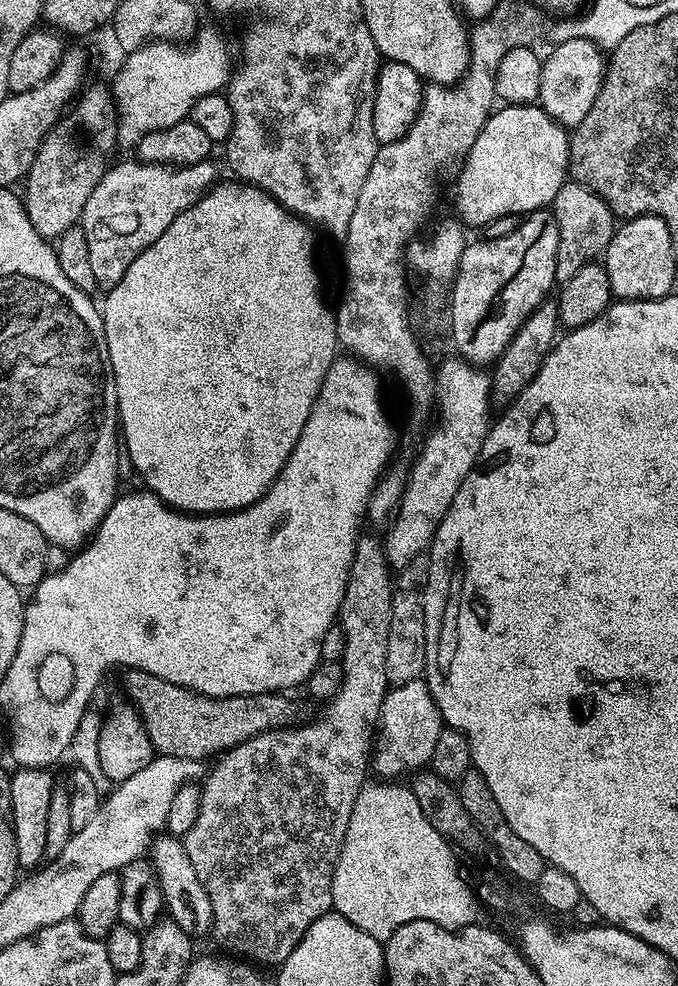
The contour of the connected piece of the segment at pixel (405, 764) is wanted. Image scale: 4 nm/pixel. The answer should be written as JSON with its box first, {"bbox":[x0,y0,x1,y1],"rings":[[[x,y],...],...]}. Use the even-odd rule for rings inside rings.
{"bbox":[374,679,445,778],"rings":[[[423,679],[411,680],[405,684],[397,684],[395,686],[389,687],[388,693],[384,696],[384,701],[382,702],[382,710],[380,711],[380,723],[378,725],[378,747],[374,752],[374,772],[377,772],[377,777],[380,778],[404,778],[404,776],[409,772],[409,774],[415,773],[417,770],[423,769],[425,765],[429,763],[434,754],[434,745],[438,742],[438,734],[445,728],[445,723],[443,718],[440,716],[440,711],[438,706],[434,702],[434,698],[430,694],[427,683]]]}

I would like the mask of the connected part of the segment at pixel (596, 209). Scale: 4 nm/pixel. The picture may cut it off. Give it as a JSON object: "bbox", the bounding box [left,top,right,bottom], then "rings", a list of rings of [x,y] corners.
{"bbox":[550,182,618,286],"rings":[[[565,182],[558,190],[550,205],[553,218],[558,222],[558,254],[556,255],[556,284],[563,286],[567,280],[574,278],[582,266],[599,261],[608,249],[608,243],[617,230],[618,220],[613,216],[610,206],[594,190],[575,182]]]}

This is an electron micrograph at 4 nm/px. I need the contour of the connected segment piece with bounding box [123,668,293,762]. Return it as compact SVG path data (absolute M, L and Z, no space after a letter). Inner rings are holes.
M129 668L123 673L124 692L128 695L131 707L144 724L146 734L150 738L153 749L159 755L186 758L187 760L207 761L207 756L223 754L229 748L238 746L261 732L271 732L273 728L286 728L293 723L292 704L287 695L280 692L263 692L249 696L204 696L193 688L183 688L174 682L166 682L166 678L158 678L158 674L150 674L146 670Z

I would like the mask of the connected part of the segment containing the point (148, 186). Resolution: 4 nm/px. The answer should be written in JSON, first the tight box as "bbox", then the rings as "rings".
{"bbox":[82,158,217,290],"rings":[[[131,158],[125,164],[121,162],[113,163],[108,169],[107,174],[94,186],[94,194],[86,198],[84,215],[82,217],[82,227],[86,234],[86,243],[90,245],[90,263],[94,278],[101,289],[107,290],[113,288],[118,282],[122,282],[122,274],[130,270],[130,262],[146,250],[174,222],[178,214],[182,214],[194,202],[198,202],[205,196],[205,193],[217,183],[216,168],[212,165],[211,159],[203,160],[197,164],[187,166],[173,166],[171,164],[145,164],[139,159]]]}

